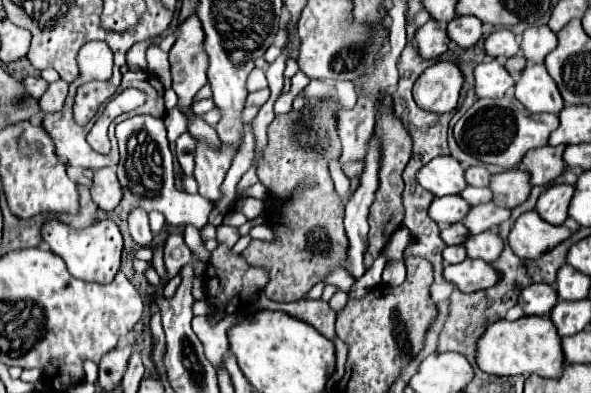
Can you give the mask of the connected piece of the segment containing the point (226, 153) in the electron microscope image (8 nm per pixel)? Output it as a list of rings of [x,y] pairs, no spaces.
[[[203,141],[197,143],[197,153],[195,153],[195,179],[199,183],[199,195],[207,197],[209,201],[219,201],[221,199],[221,183],[231,167],[231,161],[235,157],[235,149],[231,147],[221,147],[219,153],[209,149]]]

